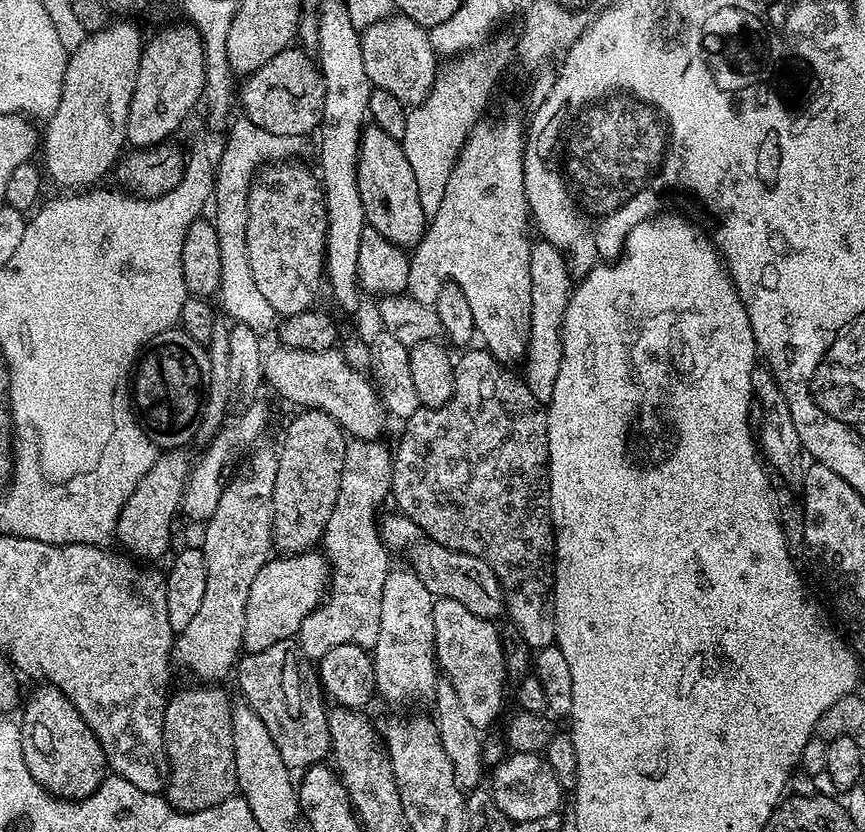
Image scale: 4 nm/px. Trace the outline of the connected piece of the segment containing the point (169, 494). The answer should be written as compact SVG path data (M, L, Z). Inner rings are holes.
M162 452L154 466L125 502L117 524L117 539L132 552L150 558L160 557L170 544L172 520L183 501L182 474L180 478L180 454Z

